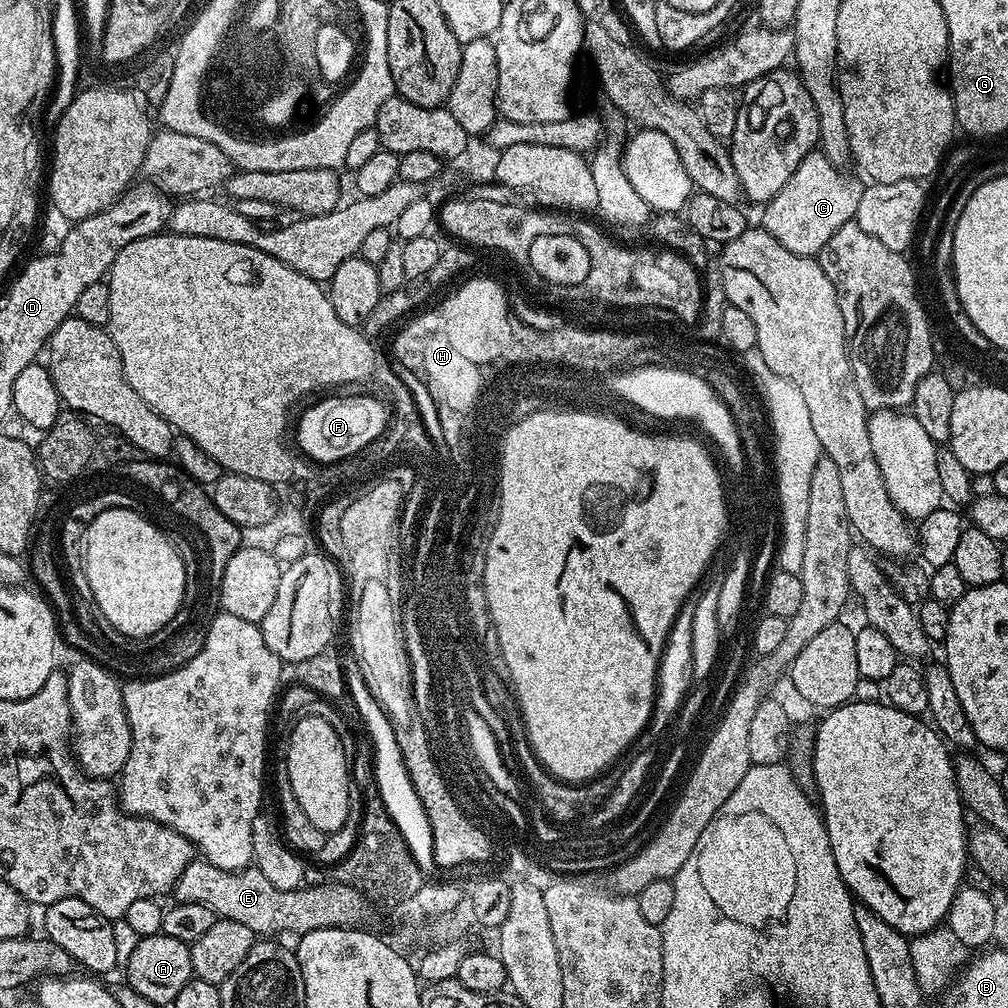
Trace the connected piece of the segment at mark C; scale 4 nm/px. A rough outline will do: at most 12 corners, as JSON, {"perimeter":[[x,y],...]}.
{"perimeter":[[813,150],[765,204],[761,227],[819,255],[865,190]]}

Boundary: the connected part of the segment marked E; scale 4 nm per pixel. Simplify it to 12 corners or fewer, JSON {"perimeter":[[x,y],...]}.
{"perimeter":[[192,860],[181,904],[260,938],[363,925],[363,894],[325,882],[280,890],[255,866]]}

